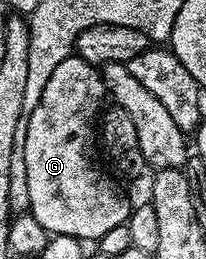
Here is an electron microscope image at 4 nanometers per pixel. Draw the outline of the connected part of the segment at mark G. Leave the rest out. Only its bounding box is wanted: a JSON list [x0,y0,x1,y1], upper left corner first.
[21,54,132,242]

